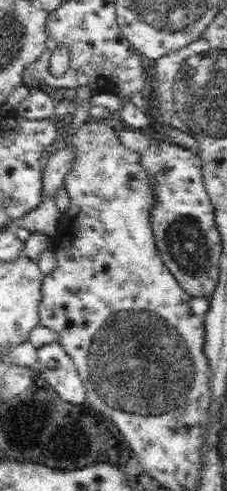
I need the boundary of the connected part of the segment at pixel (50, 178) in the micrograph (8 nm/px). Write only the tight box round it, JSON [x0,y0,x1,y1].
[43,145,74,197]

